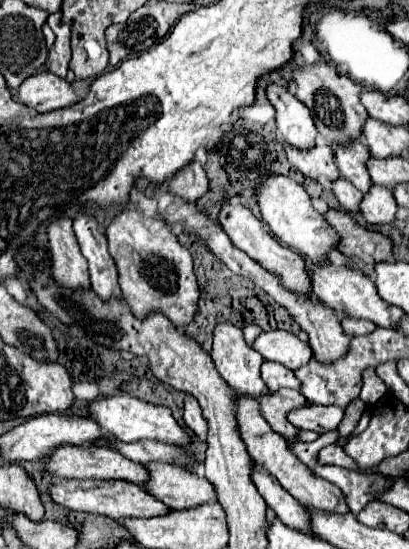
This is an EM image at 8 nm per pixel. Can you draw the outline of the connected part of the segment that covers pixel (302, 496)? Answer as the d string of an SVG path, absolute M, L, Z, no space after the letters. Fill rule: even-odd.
M234 394L236 398L236 422L238 422L238 432L242 442L246 444L246 450L250 454L250 458L264 466L272 476L276 476L276 480L304 506L310 506L314 510L338 510L338 514L346 514L346 502L342 498L342 492L338 490L338 486L334 486L332 482L326 482L318 476L314 476L314 472L308 466L302 466L302 462L298 458L294 458L294 452L288 448L286 440L276 434L268 422L262 418L260 410L258 410L258 400L250 398L250 396L240 396Z

